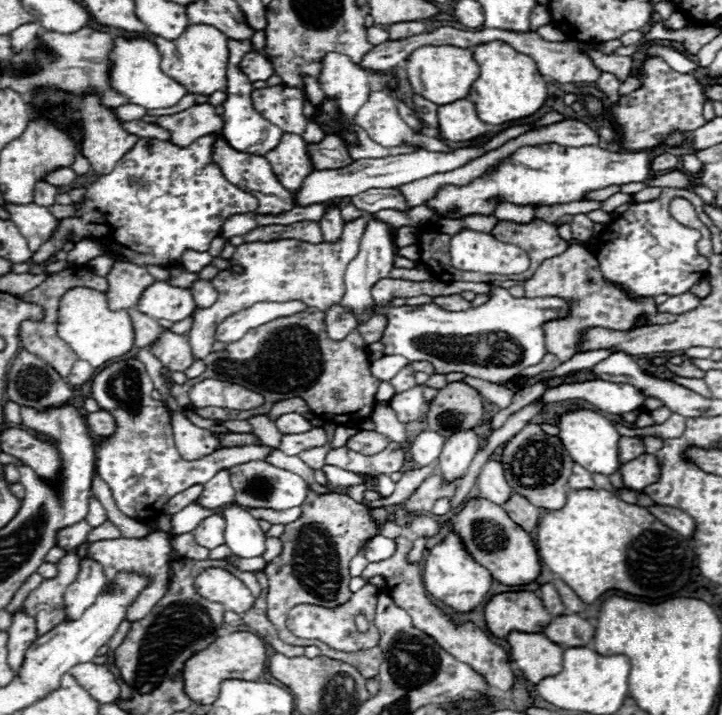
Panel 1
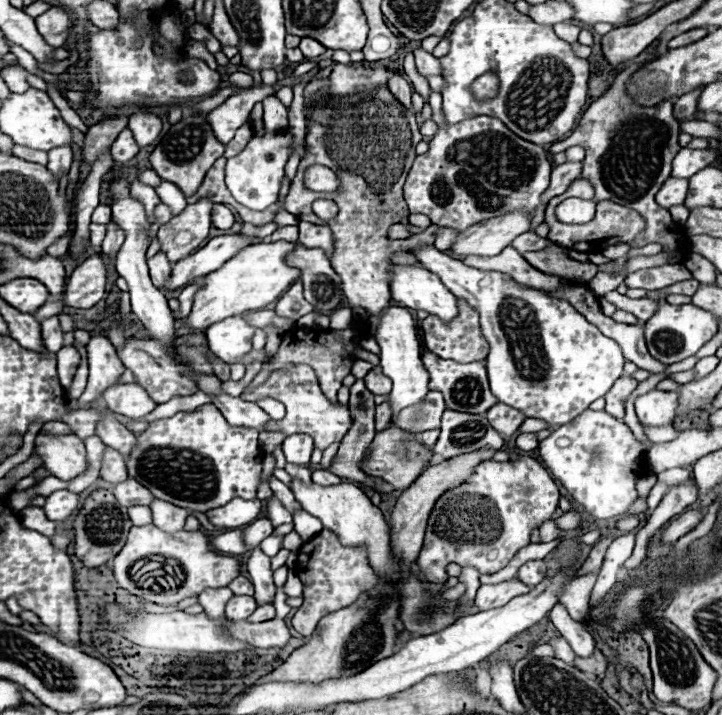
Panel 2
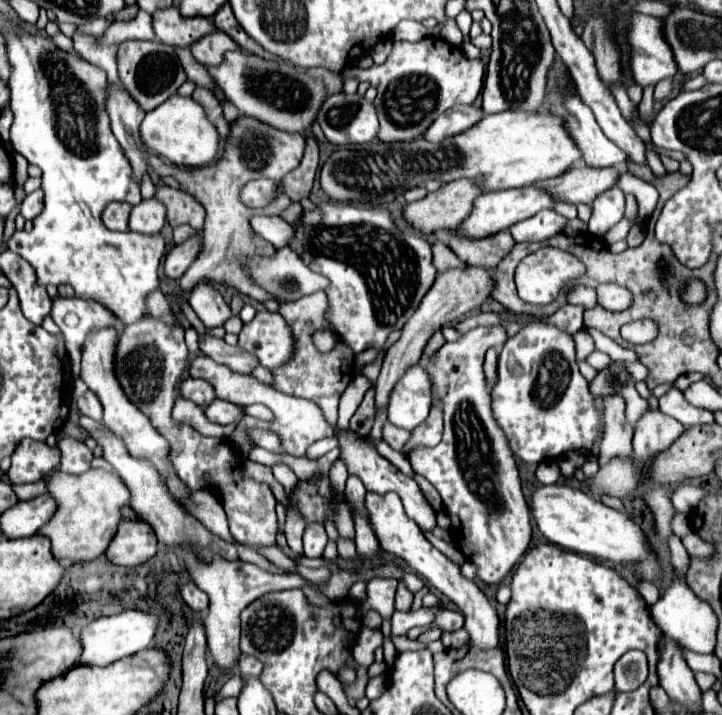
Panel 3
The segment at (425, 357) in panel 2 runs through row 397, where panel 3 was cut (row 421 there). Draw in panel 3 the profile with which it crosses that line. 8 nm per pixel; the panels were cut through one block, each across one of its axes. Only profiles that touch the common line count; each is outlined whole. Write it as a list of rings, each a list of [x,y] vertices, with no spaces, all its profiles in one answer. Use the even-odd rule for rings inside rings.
[[[474,328],[456,342],[446,342],[434,356],[430,356],[426,372],[432,380],[432,404],[438,404],[444,414],[444,436],[438,446],[416,446],[410,450],[408,460],[416,474],[422,474],[440,494],[442,504],[452,520],[450,536],[460,546],[466,560],[478,566],[478,578],[486,584],[500,584],[512,566],[528,550],[532,528],[530,512],[522,494],[516,460],[510,454],[506,438],[492,418],[490,386],[484,376],[484,354],[490,346],[502,346],[506,332],[502,328]]]

